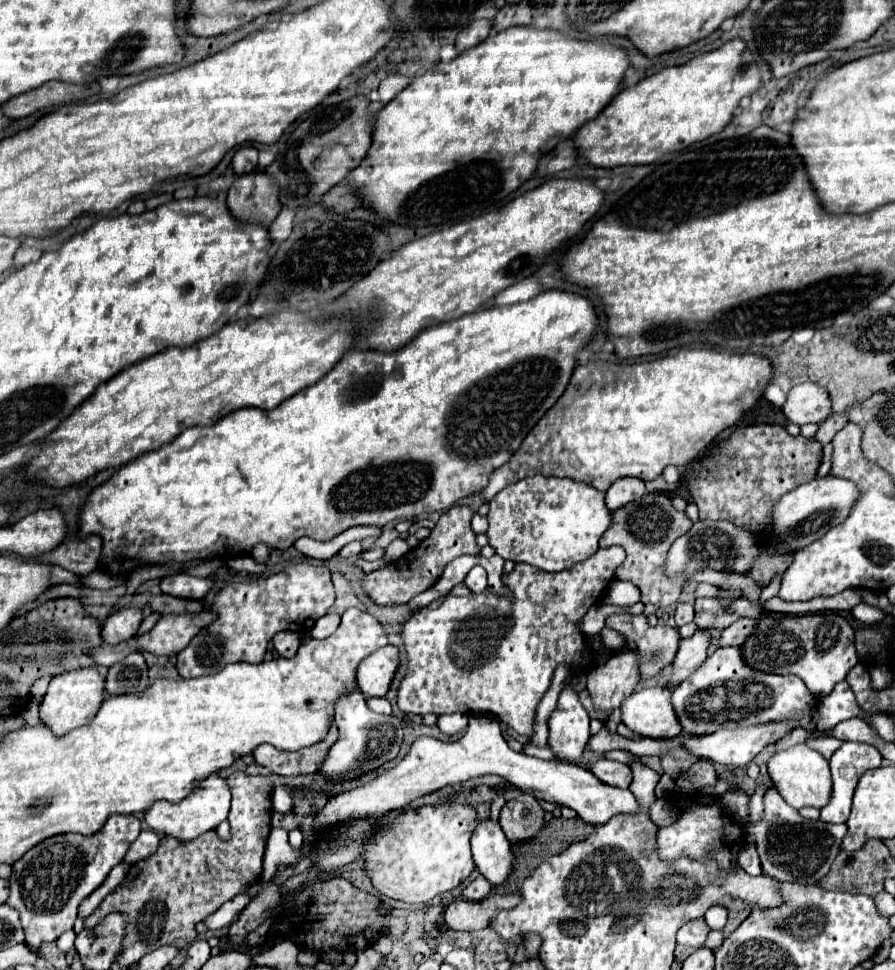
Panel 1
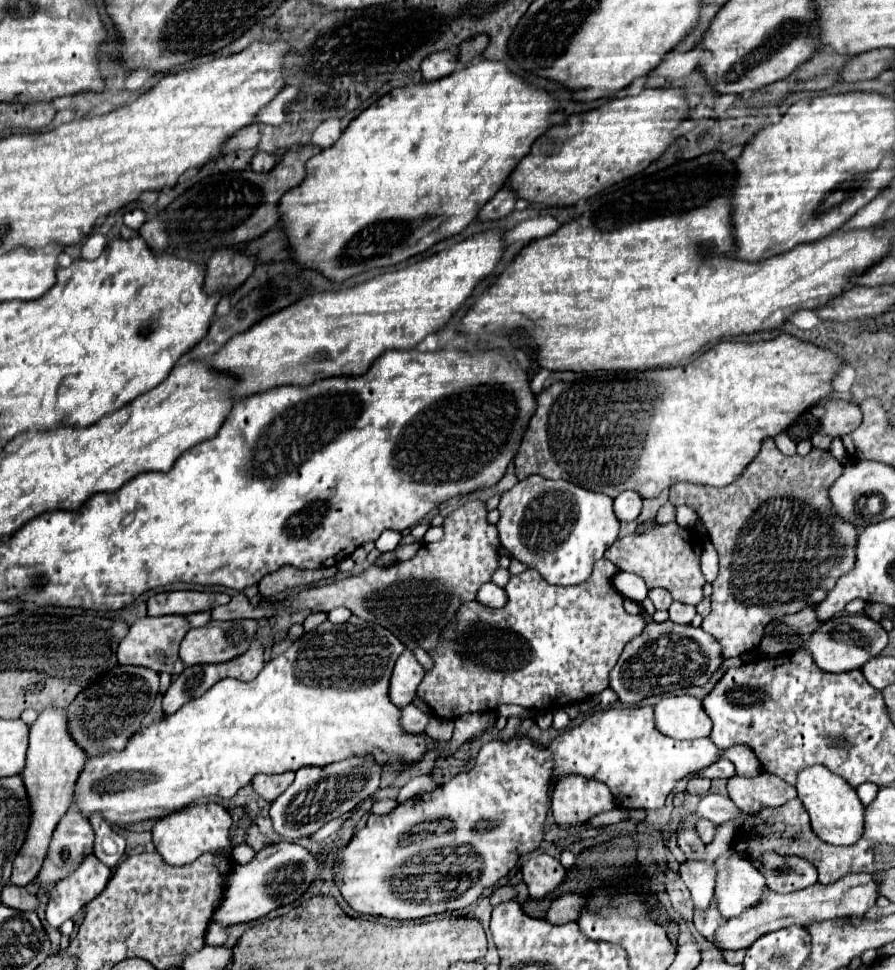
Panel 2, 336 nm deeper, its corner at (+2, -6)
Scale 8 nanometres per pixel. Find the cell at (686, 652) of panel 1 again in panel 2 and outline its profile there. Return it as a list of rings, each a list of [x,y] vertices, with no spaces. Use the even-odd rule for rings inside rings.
[[[770,439],[762,443],[760,453],[746,467],[742,477],[726,487],[688,483],[676,483],[670,487],[670,503],[676,507],[690,505],[696,509],[698,517],[708,529],[712,545],[720,555],[720,573],[712,583],[712,611],[708,617],[704,617],[702,629],[716,637],[726,659],[758,647],[764,637],[764,627],[770,621],[824,601],[836,581],[854,567],[854,547],[860,533],[856,525],[832,511],[832,501],[828,497],[828,489],[842,475],[842,471],[844,467],[830,455],[830,451],[812,449],[806,457],[788,457],[782,455]]]

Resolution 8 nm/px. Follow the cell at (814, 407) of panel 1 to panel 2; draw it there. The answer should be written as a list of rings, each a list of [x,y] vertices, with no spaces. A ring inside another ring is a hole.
[[[830,399],[826,403],[826,415],[820,421],[826,435],[844,437],[862,423],[862,411],[856,403]]]

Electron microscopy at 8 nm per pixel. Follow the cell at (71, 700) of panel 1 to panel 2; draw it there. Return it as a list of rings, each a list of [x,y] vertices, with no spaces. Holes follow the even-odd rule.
[[[50,707],[42,711],[36,723],[30,727],[30,747],[26,757],[26,769],[22,773],[24,787],[30,799],[32,817],[30,817],[30,827],[26,831],[26,841],[14,859],[14,869],[12,869],[14,885],[26,887],[38,877],[44,857],[48,853],[52,833],[72,803],[74,785],[78,781],[78,775],[82,773],[84,763],[86,763],[86,753],[74,743],[74,739],[70,739],[70,733],[66,731],[64,709]]]

